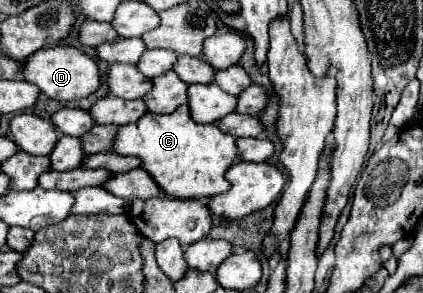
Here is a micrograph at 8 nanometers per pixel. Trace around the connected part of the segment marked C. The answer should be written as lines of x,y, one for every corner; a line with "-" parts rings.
180,105
174,113
146,113
134,123
122,125
114,137
114,153
138,157
142,169
150,173
166,197
192,199
212,197
228,189
224,171
236,159
236,137
220,133
216,125
198,125
188,115
188,105

